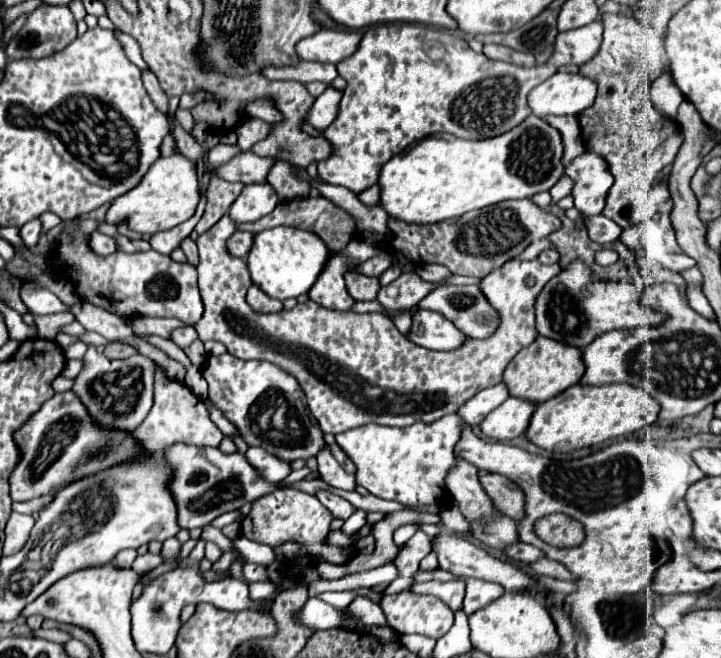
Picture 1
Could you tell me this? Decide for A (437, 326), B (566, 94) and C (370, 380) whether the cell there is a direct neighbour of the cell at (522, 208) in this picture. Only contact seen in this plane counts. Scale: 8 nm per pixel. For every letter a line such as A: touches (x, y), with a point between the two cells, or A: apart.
A: apart
B: apart
C: touches (498, 267)

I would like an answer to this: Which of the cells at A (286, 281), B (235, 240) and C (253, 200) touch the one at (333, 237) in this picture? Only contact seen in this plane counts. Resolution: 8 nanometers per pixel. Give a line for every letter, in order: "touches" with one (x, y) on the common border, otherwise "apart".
A: touches (299, 229)
B: touches (246, 230)
C: touches (260, 217)

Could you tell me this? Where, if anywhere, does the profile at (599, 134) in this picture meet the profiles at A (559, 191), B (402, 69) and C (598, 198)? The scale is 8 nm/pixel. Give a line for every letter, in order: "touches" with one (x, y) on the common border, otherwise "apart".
A: apart
B: touches (600, 43)
C: touches (609, 171)

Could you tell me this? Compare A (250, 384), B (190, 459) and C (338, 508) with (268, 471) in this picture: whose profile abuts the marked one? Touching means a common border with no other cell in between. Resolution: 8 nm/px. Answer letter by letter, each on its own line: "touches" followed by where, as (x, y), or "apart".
A: touches (270, 453)
B: touches (257, 471)
C: apart

